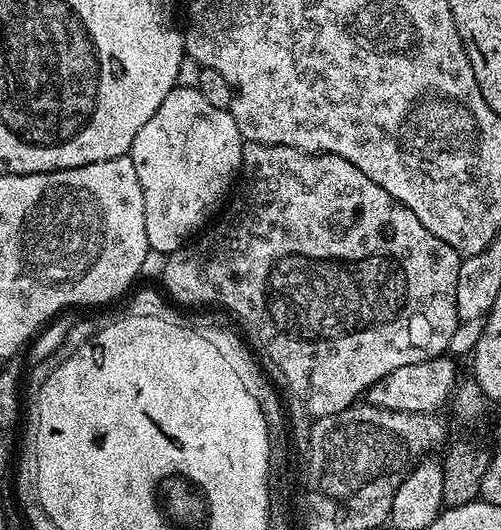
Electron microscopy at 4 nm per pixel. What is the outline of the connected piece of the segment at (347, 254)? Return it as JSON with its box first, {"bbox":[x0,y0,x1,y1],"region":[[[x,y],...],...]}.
{"bbox":[160,142,463,417],"region":[[[246,142],[242,145],[242,166],[237,192],[238,197],[229,201],[230,209],[228,204],[225,211],[201,235],[167,255],[160,284],[166,287],[167,294],[178,304],[219,304],[232,315],[239,316],[262,339],[271,362],[286,379],[291,394],[311,412],[311,417],[331,416],[345,408],[353,408],[375,382],[392,374],[392,370],[430,360],[447,351],[446,347],[453,342],[460,327],[456,310],[456,278],[463,257],[452,250],[448,242],[440,242],[440,238],[436,238],[436,234],[432,234],[432,230],[428,230],[428,226],[424,226],[424,222],[420,222],[420,218],[416,218],[416,214],[412,214],[408,206],[392,198],[392,194],[388,194],[384,186],[376,186],[376,182],[372,182],[368,174],[356,170],[352,162],[339,156],[301,152],[292,146],[279,144]]]}

